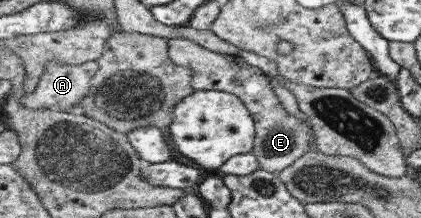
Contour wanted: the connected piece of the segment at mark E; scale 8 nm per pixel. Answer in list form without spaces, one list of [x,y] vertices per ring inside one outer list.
[[[189,39],[169,40],[168,55],[174,65],[183,66],[193,72],[193,79],[190,81],[192,89],[231,93],[245,105],[254,119],[256,136],[252,152],[257,158],[260,169],[279,173],[304,153],[311,151],[308,139],[313,129],[309,123],[287,114],[269,84],[270,77],[260,68],[248,65],[238,54],[215,53]]]

